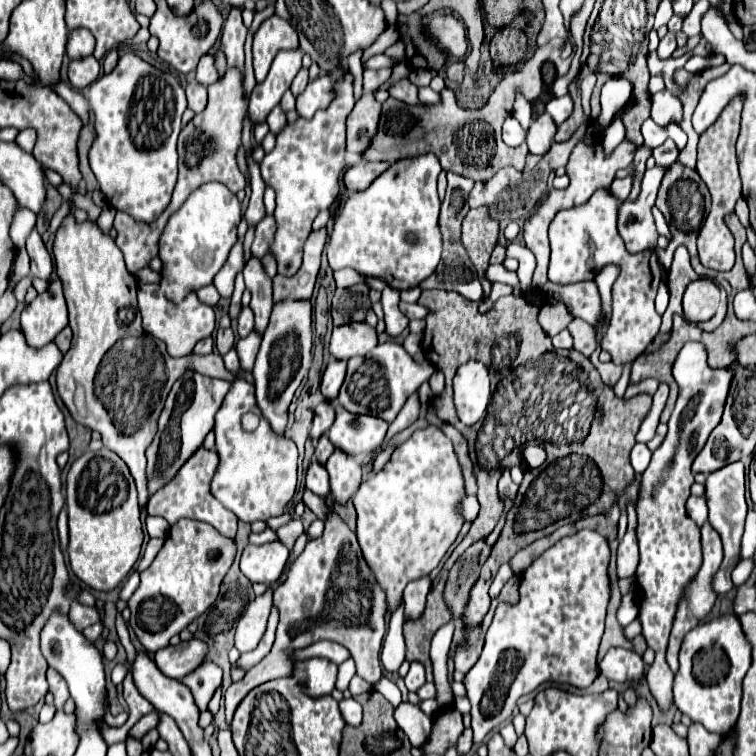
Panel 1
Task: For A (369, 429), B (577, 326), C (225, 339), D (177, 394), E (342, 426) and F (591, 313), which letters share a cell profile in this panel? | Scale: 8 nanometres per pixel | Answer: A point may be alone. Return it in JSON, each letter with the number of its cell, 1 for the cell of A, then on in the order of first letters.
{"A":1,"B":2,"C":3,"D":4,"E":1,"F":5}

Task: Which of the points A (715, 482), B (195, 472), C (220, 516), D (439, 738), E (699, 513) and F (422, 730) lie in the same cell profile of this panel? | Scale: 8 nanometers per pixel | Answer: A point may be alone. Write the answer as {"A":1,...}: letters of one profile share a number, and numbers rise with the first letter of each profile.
{"A":1,"B":2,"C":2,"D":3,"E":4,"F":5}

